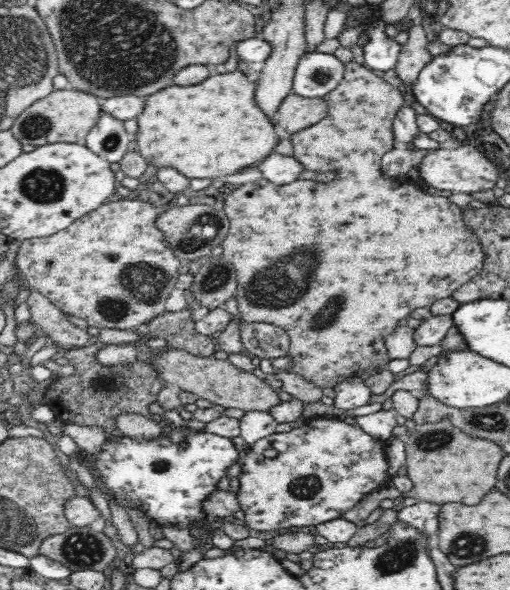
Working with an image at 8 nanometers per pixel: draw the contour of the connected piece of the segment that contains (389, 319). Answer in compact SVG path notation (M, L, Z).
M354 61L344 64L344 79L336 89L323 97L328 106L328 113L324 119L321 119L316 125L296 135L291 135L293 143L293 156L298 161L304 157L304 169L314 169L316 159L316 171L331 171L335 173L334 179L327 183L316 183L312 180L296 180L286 185L276 185L266 178L261 177L254 182L248 182L238 186L225 199L223 210L228 216L229 231L226 239L221 243L223 247L223 257L235 267L237 273L237 290L235 299L239 307L239 317L242 322L270 323L287 331L291 335L290 356L294 358L294 372L300 374L306 380L311 380L320 388L335 388L337 383L348 380L354 376L366 378L362 375L363 369L367 367L382 367L387 369L391 358L385 347L385 340L390 333L398 326L398 321L410 316L414 309L426 308L435 301L450 297L452 292L456 291L461 285L468 283L470 279L477 276L482 271L484 261L484 252L478 237L465 224L462 218L462 208L451 203L445 196L430 195L423 192L416 186L416 183L408 181L405 175L391 180L386 180L382 176L381 157L384 155L374 147L374 143L393 143L393 141L384 141L386 137L393 137L393 117L404 105L402 93L398 91L396 85L390 85L383 78L377 77L372 69L366 68L362 64Z

